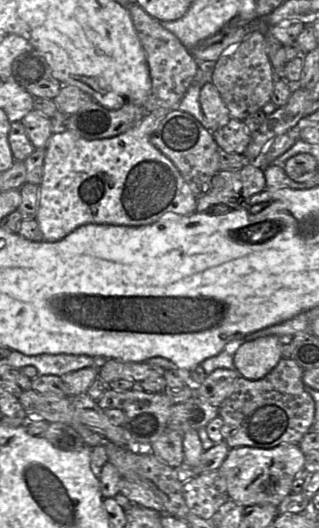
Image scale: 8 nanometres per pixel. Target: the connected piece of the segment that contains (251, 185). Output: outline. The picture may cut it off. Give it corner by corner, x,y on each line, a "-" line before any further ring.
251,163
239,170
219,170
212,176
210,190
197,198
196,212
204,212
215,204
224,204
231,209
242,207
252,195
266,188
265,182
263,169
253,166

